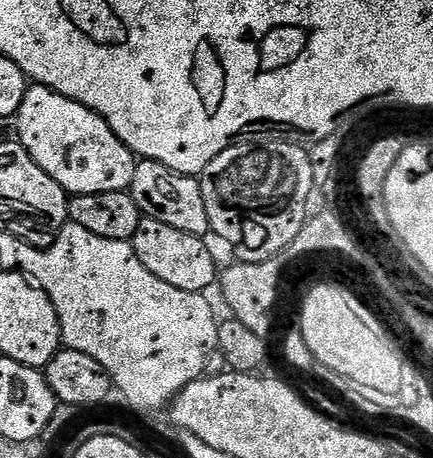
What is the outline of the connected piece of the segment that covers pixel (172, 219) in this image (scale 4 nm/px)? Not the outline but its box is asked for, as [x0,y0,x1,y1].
[128,159,211,238]

